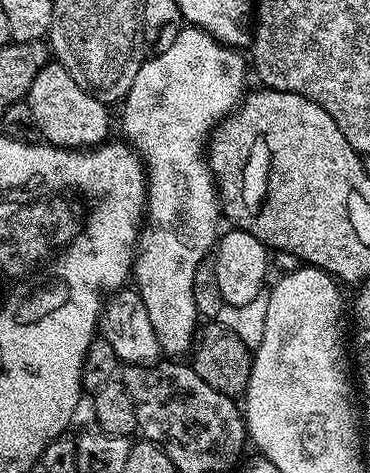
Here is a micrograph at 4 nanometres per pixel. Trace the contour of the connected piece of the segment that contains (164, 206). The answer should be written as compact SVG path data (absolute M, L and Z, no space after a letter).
M192 26L182 27L181 33L167 46L167 50L150 55L142 63L139 74L135 74L135 82L131 90L126 94L123 101L125 109L121 112L121 128L125 131L124 139L128 141L134 150L141 155L141 163L145 165L145 174L147 177L147 199L145 201L145 215L143 217L143 227L137 238L137 251L133 262L132 279L135 281L135 290L143 298L143 306L147 306L147 315L151 318L151 326L155 326L155 338L159 338L159 346L162 353L169 358L181 358L181 356L190 351L195 343L195 337L199 331L199 317L195 310L195 294L193 293L193 279L195 270L206 259L205 251L214 247L218 239L217 216L219 220L219 197L215 187L213 173L210 172L207 160L206 144L207 137L213 129L241 103L246 95L245 88L245 68L247 72L247 60L241 57L242 53L238 49L229 47L228 44L222 44L210 34L201 28Z

